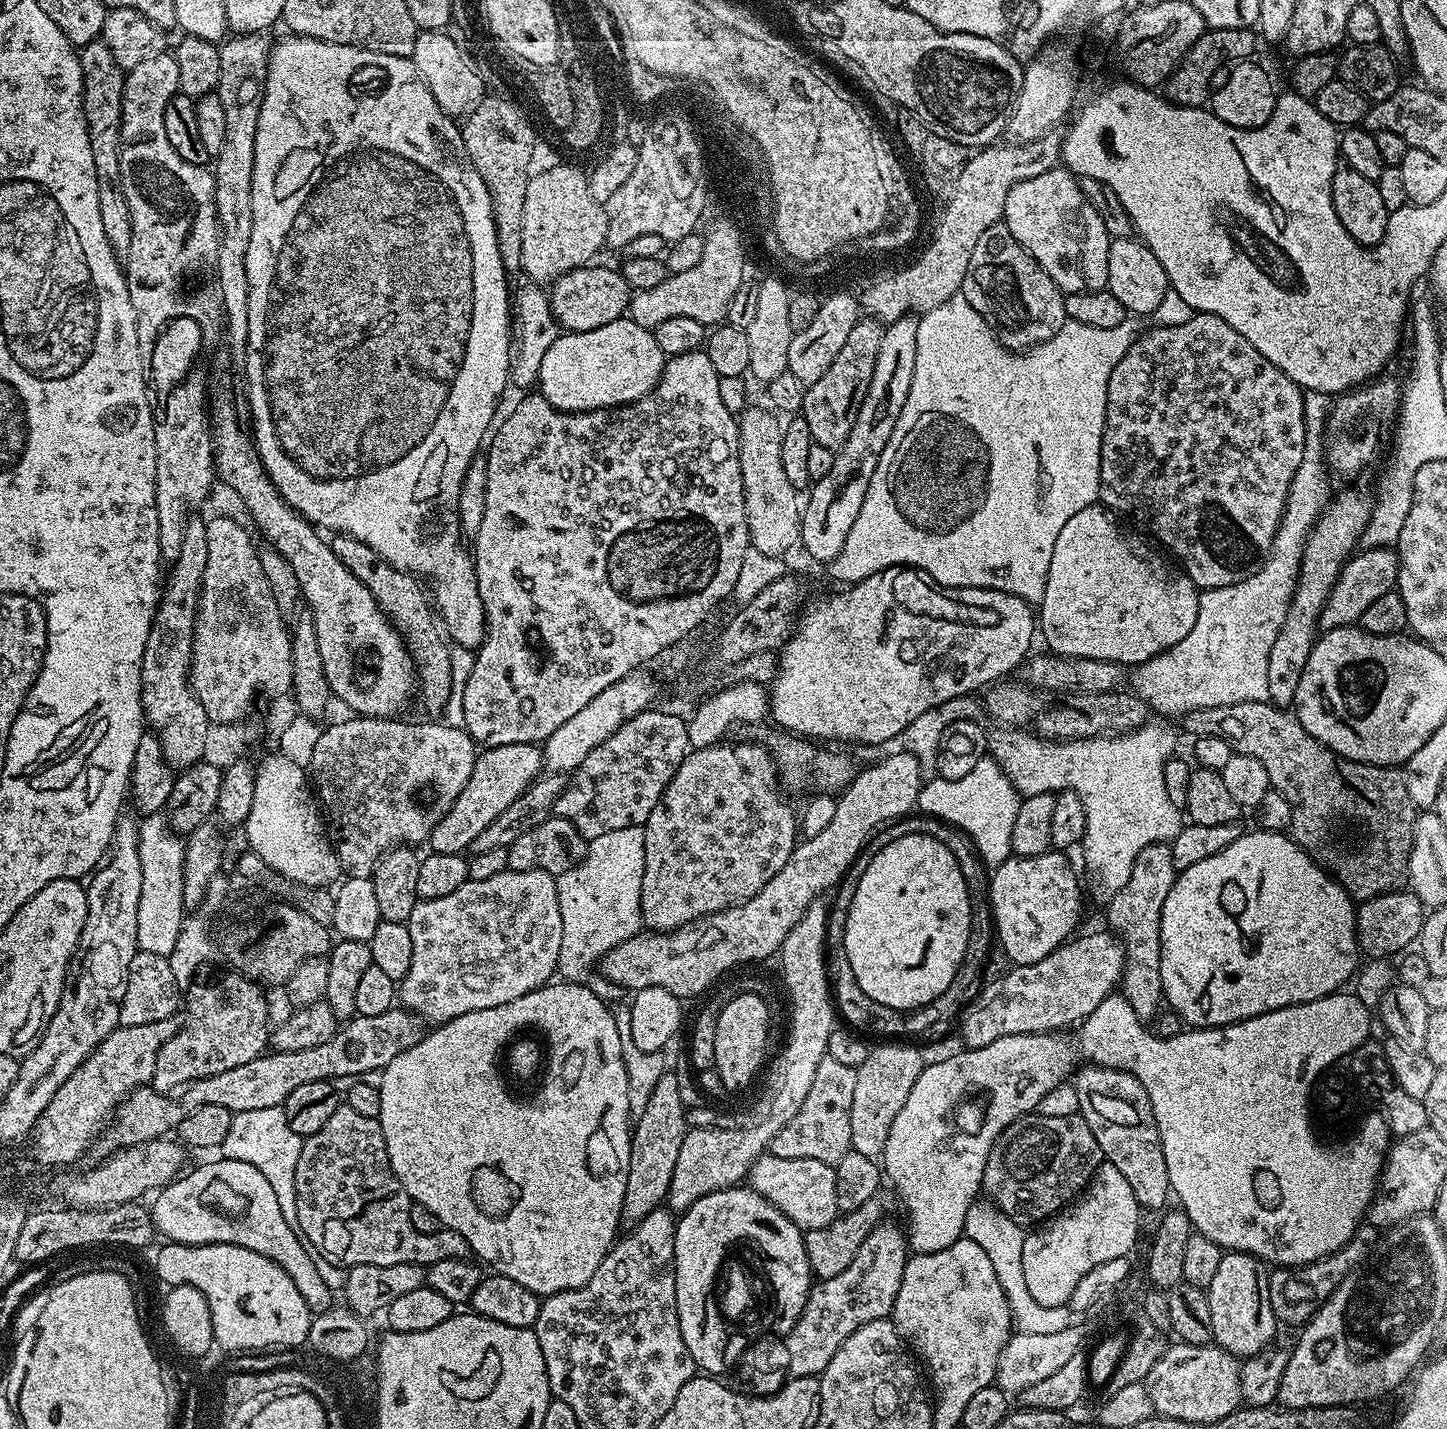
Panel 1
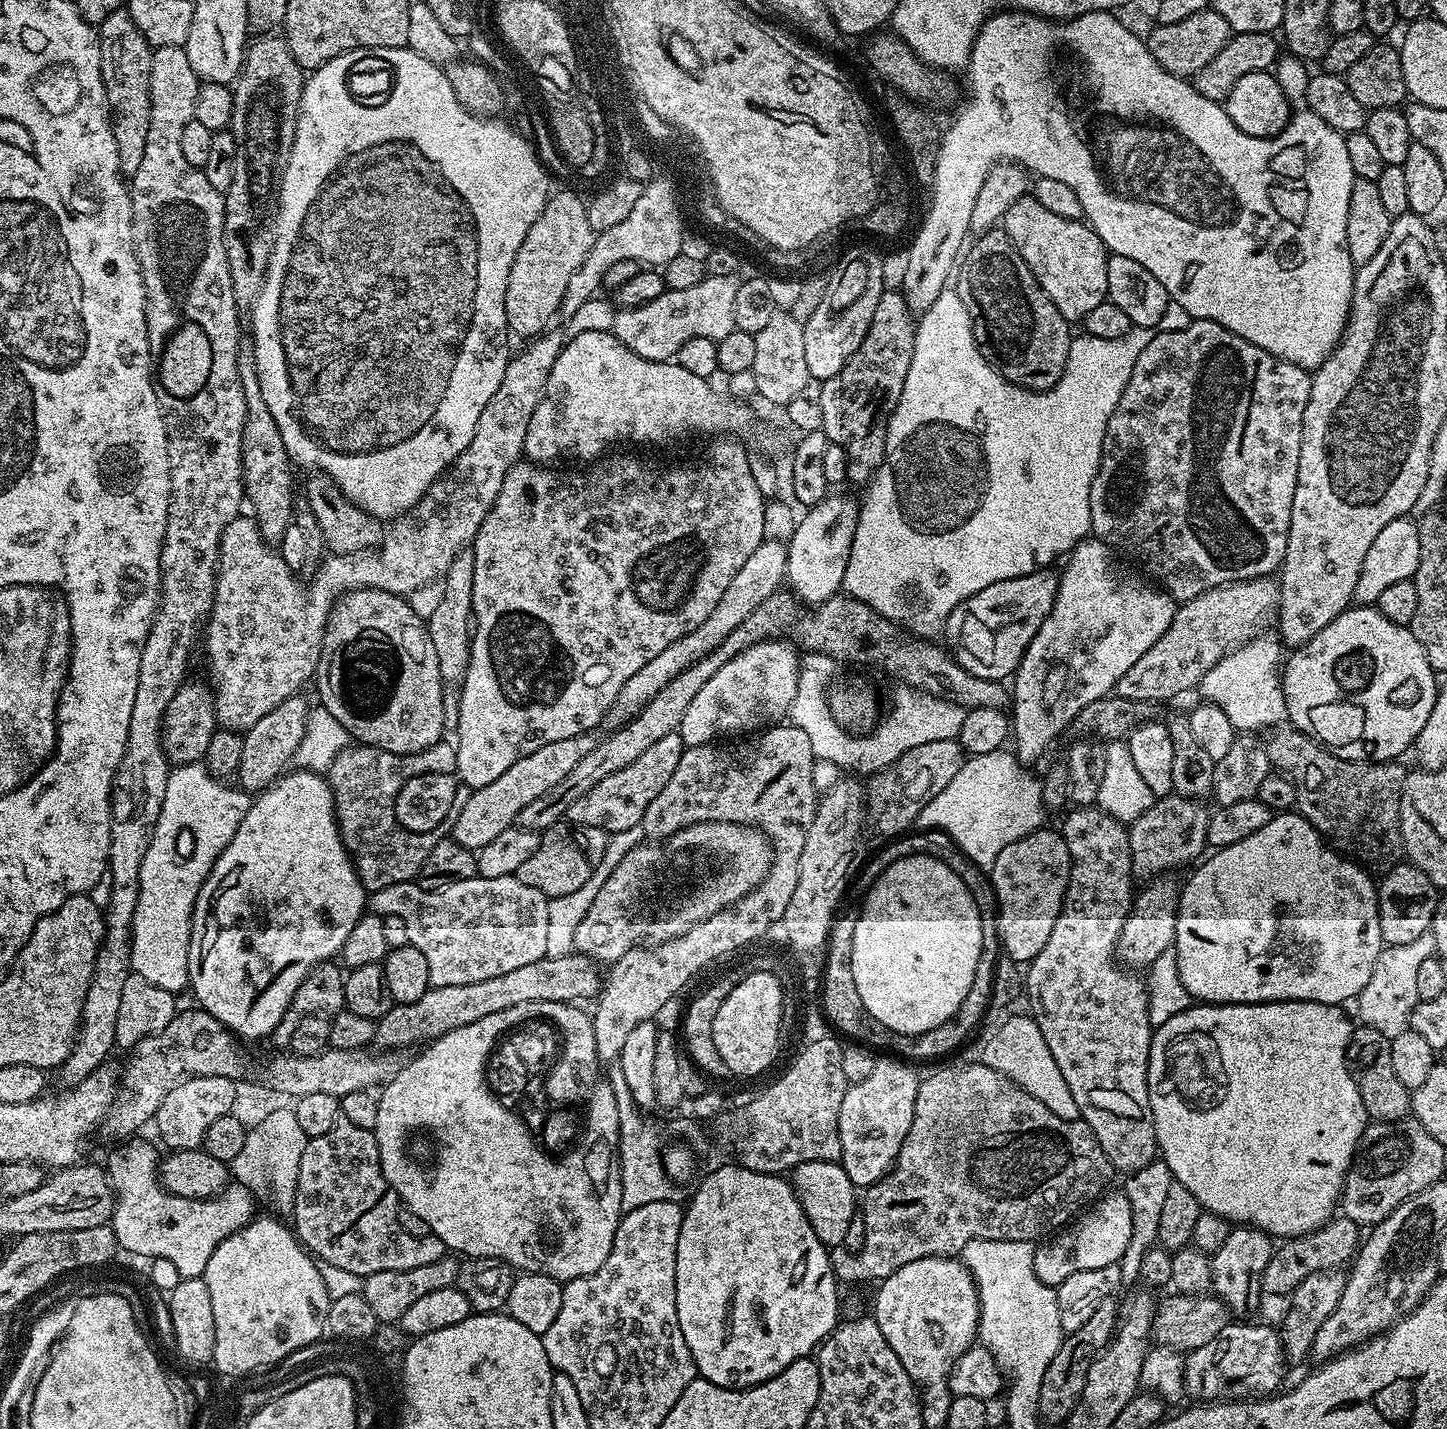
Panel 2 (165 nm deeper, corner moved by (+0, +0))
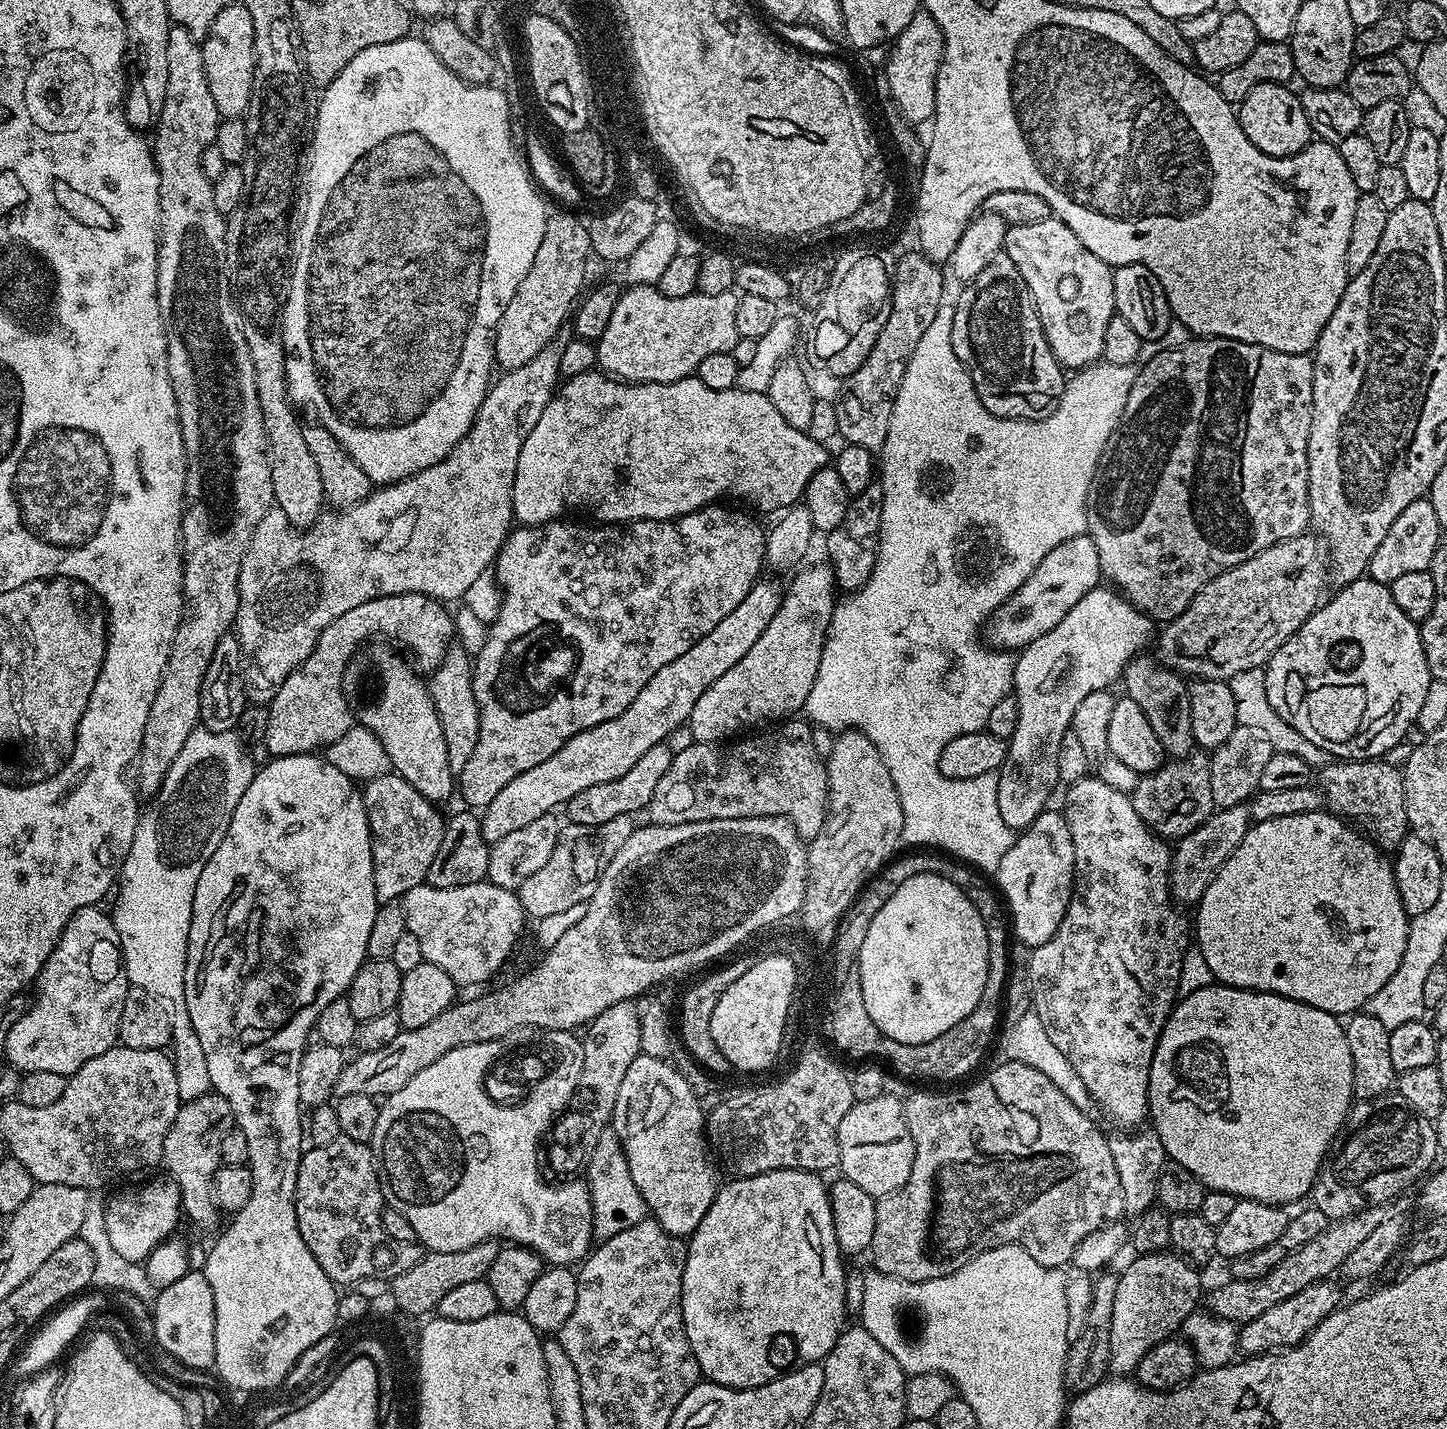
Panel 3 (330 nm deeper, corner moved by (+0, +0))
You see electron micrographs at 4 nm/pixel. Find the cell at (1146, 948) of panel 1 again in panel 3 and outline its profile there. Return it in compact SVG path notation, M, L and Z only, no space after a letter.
M1193 751L1190 756L1169 759L1153 772L1141 775L1130 793L1134 810L1147 828L1168 842L1190 834L1206 822L1214 811L1210 794L1209 757L1203 751Z

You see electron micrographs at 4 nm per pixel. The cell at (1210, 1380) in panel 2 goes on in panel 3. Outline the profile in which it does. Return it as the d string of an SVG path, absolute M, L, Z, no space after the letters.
M1329 1278L1314 1282L1306 1286L1306 1290L1294 1294L1294 1298L1286 1298L1286 1302L1278 1302L1278 1306L1266 1310L1266 1314L1243 1325L1238 1332L1239 1351L1248 1356L1259 1356L1265 1352L1293 1348L1294 1345L1301 1344L1331 1312L1341 1307L1340 1288L1334 1281L1335 1279Z

